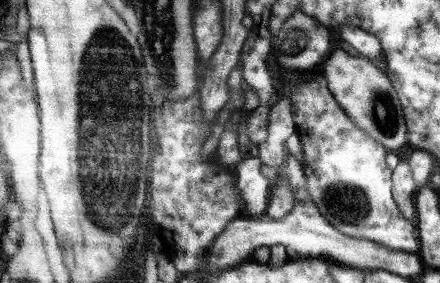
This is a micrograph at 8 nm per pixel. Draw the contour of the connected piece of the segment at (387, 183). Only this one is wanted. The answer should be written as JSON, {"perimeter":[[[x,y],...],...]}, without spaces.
{"perimeter":[[[308,76],[291,88],[295,132],[304,146],[306,190],[320,214],[352,238],[382,244],[392,250],[417,254],[418,238],[414,226],[400,212],[394,197],[393,170],[386,163],[386,146],[372,139],[332,98],[326,78]]]}

